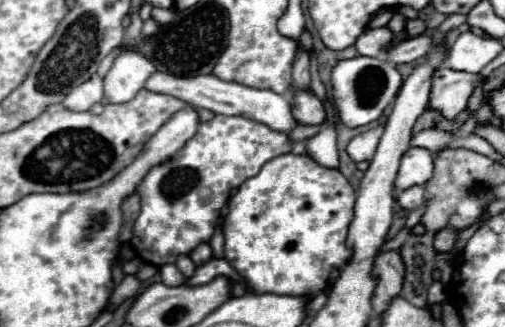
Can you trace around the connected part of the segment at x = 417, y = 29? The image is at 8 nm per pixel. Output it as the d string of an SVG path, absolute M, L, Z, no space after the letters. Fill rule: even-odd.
M409 18L409 20L405 22L405 32L407 32L411 38L421 36L421 34L427 32L427 24L425 24L421 18L415 18L415 20Z

